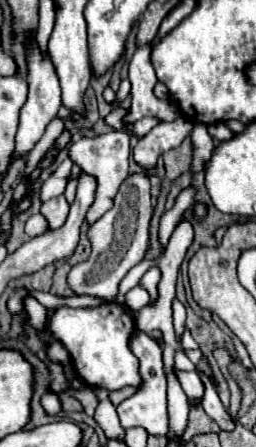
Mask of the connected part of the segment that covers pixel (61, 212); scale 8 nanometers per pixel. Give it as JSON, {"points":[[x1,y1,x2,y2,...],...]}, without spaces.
{"points":[[57,196,57,198,53,198,53,200,43,202,41,214,43,214,45,220,47,220,47,230,49,230,49,232,61,228,61,226,65,224,67,214,69,214,69,204,67,204,65,196]]}

